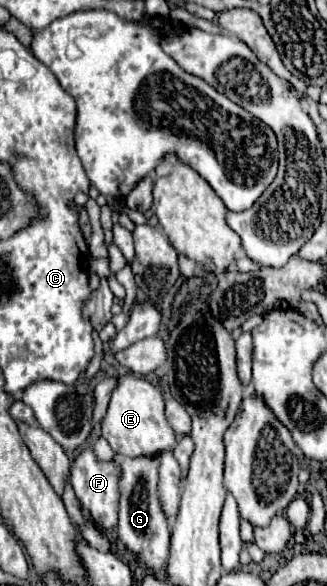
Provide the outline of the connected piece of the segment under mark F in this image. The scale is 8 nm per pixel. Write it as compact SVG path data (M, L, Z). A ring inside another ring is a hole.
M87 448L83 454L79 454L71 466L71 486L75 490L75 496L81 502L83 512L89 514L91 522L103 532L117 526L117 510L119 510L119 496L121 496L119 478L121 478L121 470L117 470L117 464L113 460L111 462L97 460L93 448Z

